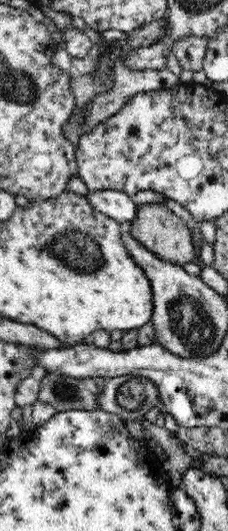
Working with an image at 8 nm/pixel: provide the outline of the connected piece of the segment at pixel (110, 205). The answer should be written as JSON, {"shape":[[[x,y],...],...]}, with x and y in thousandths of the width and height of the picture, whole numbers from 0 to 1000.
{"shape":[[[386,358],[377,373],[425,397],[548,426],[596,411],[596,384],[548,362],[504,358]]]}

